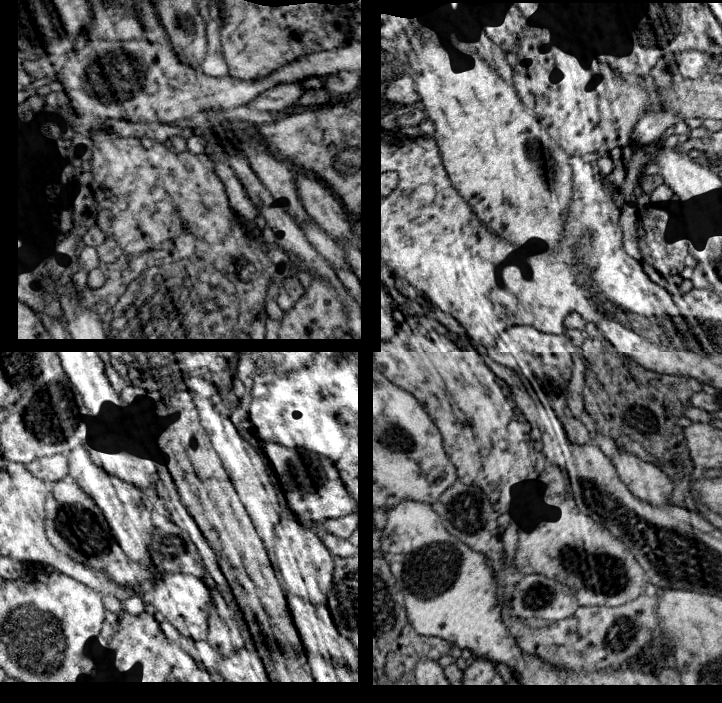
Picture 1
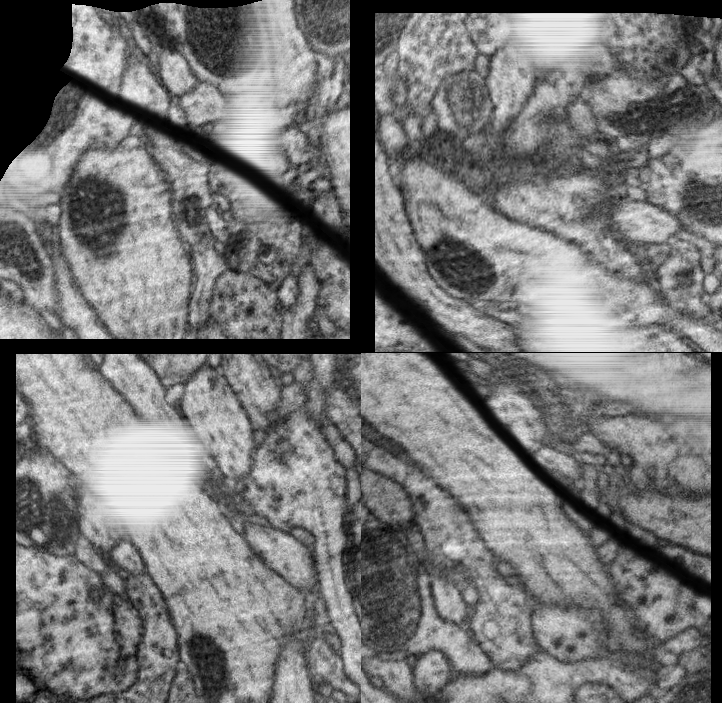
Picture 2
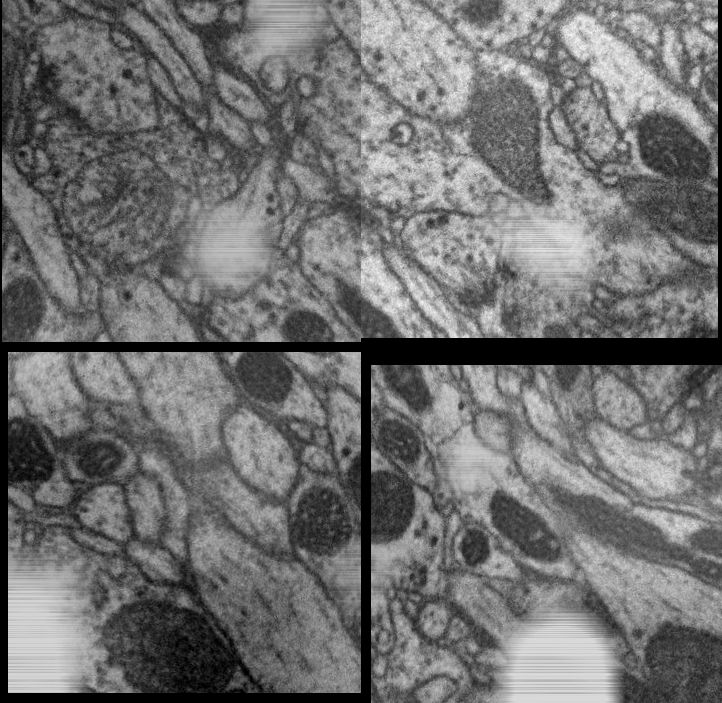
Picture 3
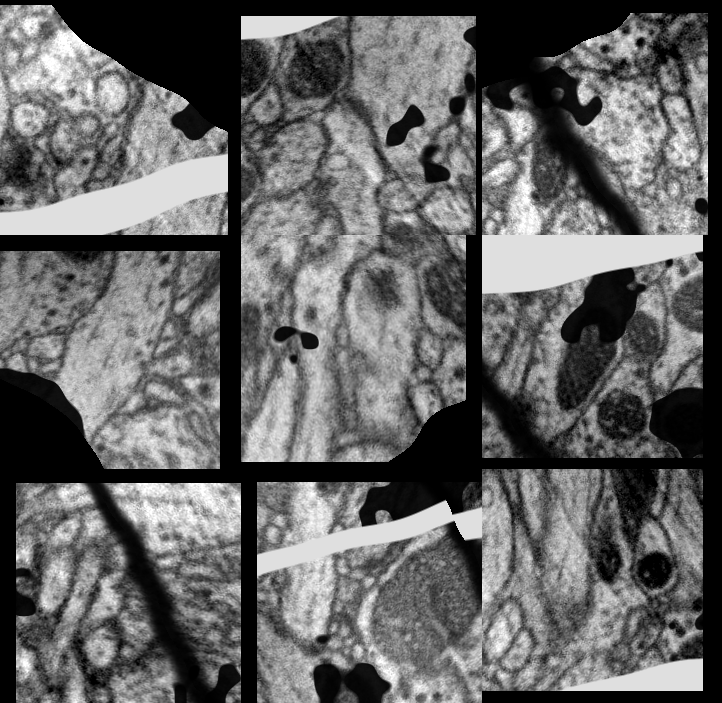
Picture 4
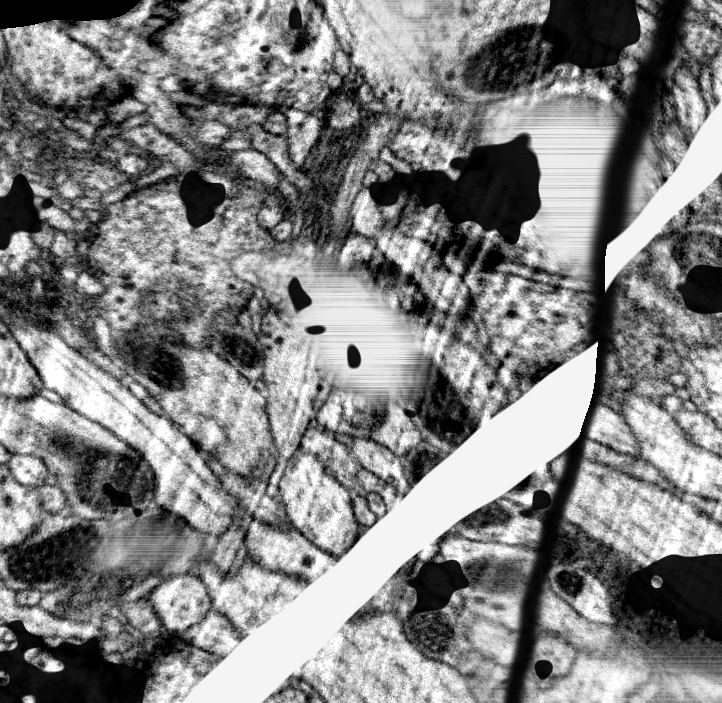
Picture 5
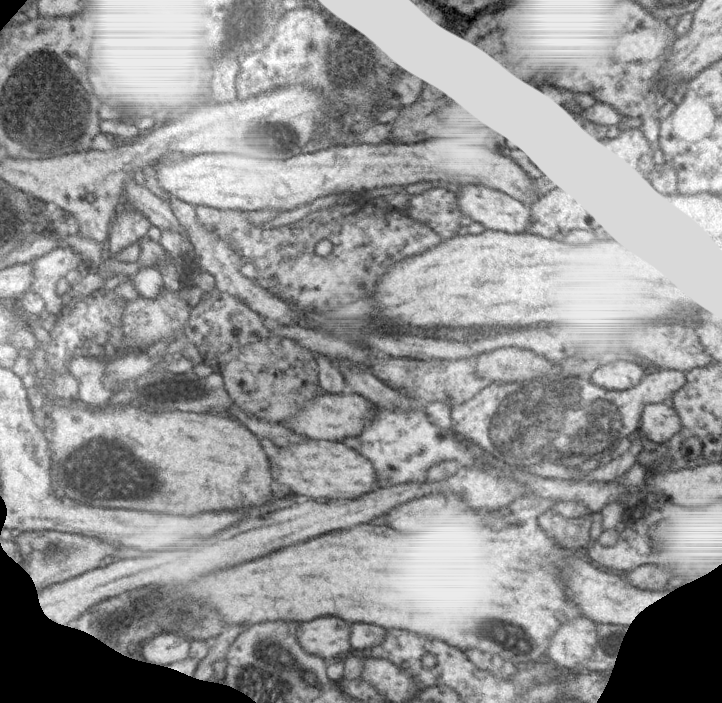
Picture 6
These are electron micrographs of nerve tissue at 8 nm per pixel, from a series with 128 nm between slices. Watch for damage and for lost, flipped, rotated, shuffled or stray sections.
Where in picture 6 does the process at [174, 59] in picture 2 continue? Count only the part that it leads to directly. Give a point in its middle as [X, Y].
[12, 283]

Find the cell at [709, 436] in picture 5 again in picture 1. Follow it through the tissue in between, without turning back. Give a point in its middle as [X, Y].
[711, 449]

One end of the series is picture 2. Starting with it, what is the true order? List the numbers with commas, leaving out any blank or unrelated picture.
2, 6, 5, 4, 3, 1

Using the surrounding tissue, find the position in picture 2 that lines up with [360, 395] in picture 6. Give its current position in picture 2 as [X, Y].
[307, 420]

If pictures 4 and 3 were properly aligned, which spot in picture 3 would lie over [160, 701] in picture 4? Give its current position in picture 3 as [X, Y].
[96, 71]

